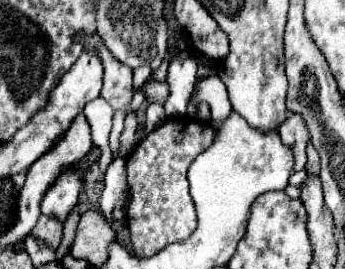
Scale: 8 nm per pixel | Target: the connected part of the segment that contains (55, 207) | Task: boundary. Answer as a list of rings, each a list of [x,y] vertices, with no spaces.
[[[78,170],[64,172],[54,186],[48,188],[48,192],[42,198],[42,214],[50,218],[58,218],[60,222],[66,222],[72,208],[78,204],[78,194],[82,188],[82,176]]]

